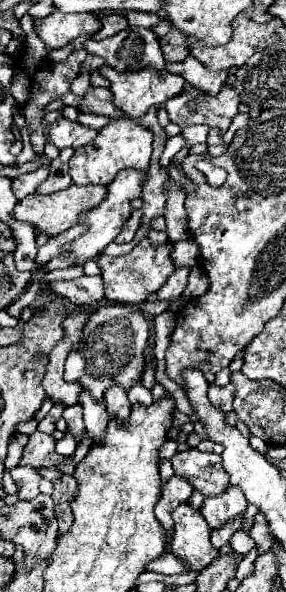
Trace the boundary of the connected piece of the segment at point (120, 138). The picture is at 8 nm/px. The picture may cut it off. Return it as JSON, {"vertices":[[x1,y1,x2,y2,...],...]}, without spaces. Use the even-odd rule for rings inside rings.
{"vertices":[[118,118,110,120,110,124,98,132,92,144,74,150,74,156,70,158,70,176,78,186,86,184,108,186,116,178,116,174,124,168,134,168,146,175,150,156,152,156,152,132,146,126,138,124,136,120]]}

